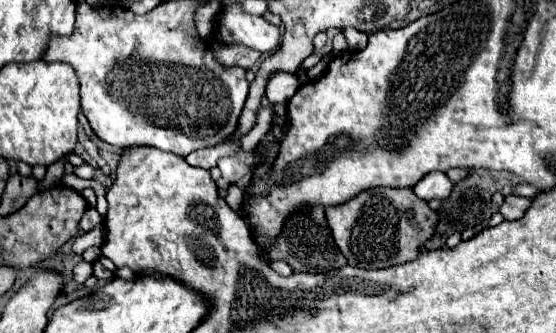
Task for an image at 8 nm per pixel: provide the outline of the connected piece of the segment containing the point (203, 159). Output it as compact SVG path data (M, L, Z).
M240 139L224 141L223 144L219 144L219 146L191 152L185 160L187 160L191 166L201 166L201 168L205 168L205 170L211 170L221 156L229 156L229 152L235 152L235 150L239 148Z

